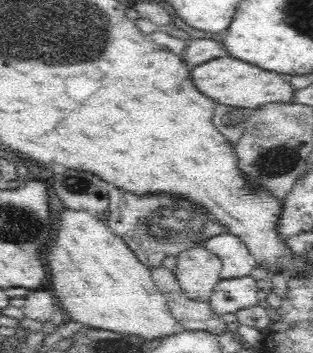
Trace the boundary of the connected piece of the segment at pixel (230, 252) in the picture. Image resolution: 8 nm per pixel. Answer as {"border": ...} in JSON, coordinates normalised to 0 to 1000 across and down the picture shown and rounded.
{"border":[[[719,657],[674,671],[649,700],[706,734],[709,793],[799,779],[802,765],[824,754],[818,728],[796,714],[796,700],[738,660]]]}

